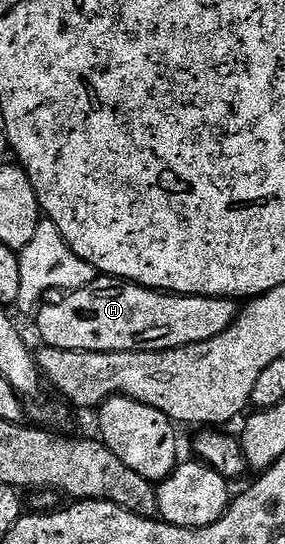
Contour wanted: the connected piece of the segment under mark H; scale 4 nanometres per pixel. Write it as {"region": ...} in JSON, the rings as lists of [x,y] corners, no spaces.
{"region":[[[106,276],[96,277],[88,286],[64,293],[60,298],[60,302],[48,301],[38,307],[41,342],[43,346],[77,352],[172,350],[201,344],[221,336],[241,313],[234,298],[168,294]]]}

